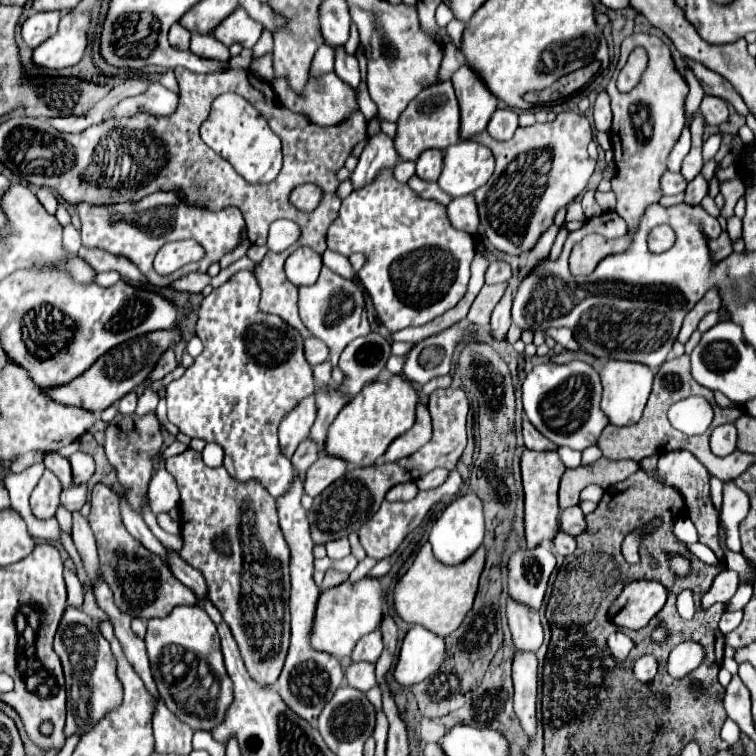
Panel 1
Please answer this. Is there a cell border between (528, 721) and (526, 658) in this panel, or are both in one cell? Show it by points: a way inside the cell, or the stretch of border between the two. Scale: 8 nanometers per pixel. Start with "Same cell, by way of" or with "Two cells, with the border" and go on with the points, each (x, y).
Same cell, by way of (527, 721)

